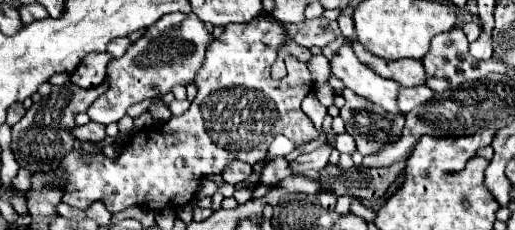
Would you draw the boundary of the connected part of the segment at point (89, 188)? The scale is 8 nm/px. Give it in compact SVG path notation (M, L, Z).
M255 18L245 24L229 24L225 32L209 44L207 58L197 72L193 82L197 84L197 96L191 102L191 108L181 114L173 116L163 124L145 127L136 131L131 140L123 146L117 158L107 158L103 152L99 154L85 154L71 150L55 168L55 182L47 186L59 186L63 190L63 202L75 208L87 208L89 202L103 200L109 212L121 212L129 206L145 206L153 212L159 210L177 210L195 198L201 178L211 174L223 174L223 170L233 162L241 160L247 164L255 164L265 158L269 144L273 142L275 134L283 134L289 140L303 144L317 138L317 130L313 122L303 114L301 102L311 92L313 80L307 64L299 62L295 56L287 56L287 76L281 80L271 78L271 66L277 60L277 54L287 42L285 24L275 18Z

